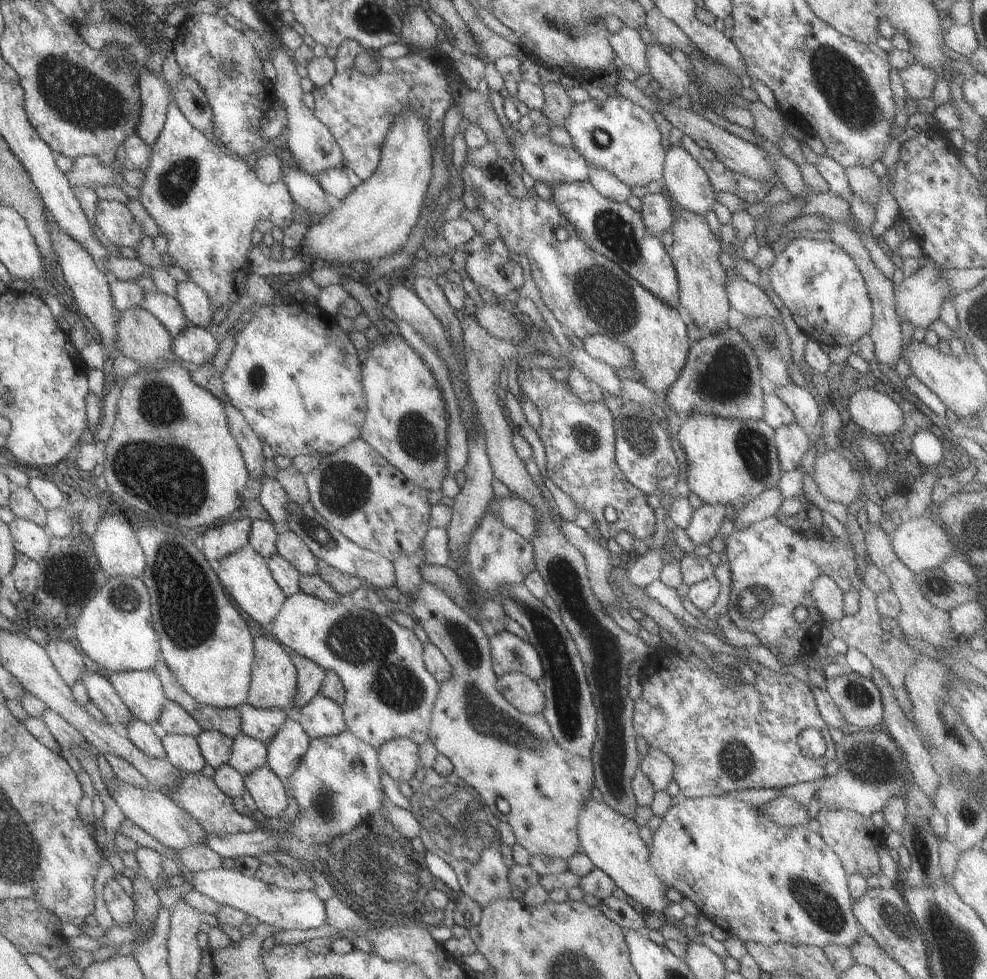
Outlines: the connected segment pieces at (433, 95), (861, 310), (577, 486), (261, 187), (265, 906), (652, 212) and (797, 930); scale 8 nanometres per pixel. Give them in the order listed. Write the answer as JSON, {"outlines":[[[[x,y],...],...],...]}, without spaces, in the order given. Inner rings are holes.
{"outlines":[[[[346,40],[345,43],[337,47],[335,63],[335,76],[324,87],[314,87],[312,90],[312,98],[314,98],[313,114],[332,132],[334,140],[340,148],[343,158],[342,164],[348,170],[352,170],[354,174],[362,181],[368,180],[376,171],[380,163],[380,150],[384,144],[384,136],[388,134],[390,124],[394,122],[396,114],[402,108],[414,108],[418,114],[428,116],[430,114],[430,103],[432,100],[446,99],[448,90],[448,81],[446,74],[440,66],[436,66],[434,62],[422,58],[418,53],[410,53],[402,58],[378,58],[375,52],[364,50],[358,42],[354,40]],[[369,52],[376,62],[378,68],[372,74],[362,74],[358,72],[354,65],[354,58],[358,54]]],[[[791,239],[786,247],[779,250],[770,266],[768,276],[772,289],[784,306],[788,308],[796,324],[806,337],[830,347],[850,347],[869,334],[873,322],[873,309],[867,294],[865,281],[853,259],[830,240]]],[[[521,365],[517,370],[518,384],[529,398],[538,407],[542,422],[538,437],[546,448],[546,472],[548,478],[574,500],[579,511],[586,510],[594,516],[598,523],[598,530],[603,538],[610,541],[616,532],[628,532],[632,537],[647,541],[648,536],[655,532],[656,516],[648,505],[648,495],[637,490],[620,471],[615,460],[615,429],[613,413],[601,401],[582,401],[574,395],[567,381],[559,381],[550,376],[550,370],[544,368],[525,368]],[[611,506],[618,514],[616,522],[608,522],[604,511]]],[[[170,100],[164,128],[162,128],[160,136],[158,136],[158,139],[151,146],[150,163],[145,169],[144,174],[144,181],[139,187],[139,200],[146,212],[148,212],[148,214],[154,218],[154,222],[158,224],[158,228],[160,228],[160,236],[166,238],[168,241],[168,250],[166,250],[166,253],[168,253],[168,256],[174,260],[174,265],[176,267],[182,268],[182,270],[188,272],[191,282],[198,284],[200,288],[204,288],[204,290],[208,292],[208,297],[210,298],[210,302],[212,302],[212,308],[214,308],[214,311],[220,309],[227,312],[234,303],[237,303],[238,300],[241,299],[244,292],[246,292],[246,278],[250,273],[248,250],[253,246],[251,238],[254,230],[257,230],[255,228],[256,222],[258,222],[260,218],[266,218],[266,220],[270,220],[274,227],[279,227],[282,231],[286,226],[290,226],[292,222],[293,212],[296,205],[290,197],[286,184],[281,181],[273,184],[264,184],[264,182],[260,182],[258,176],[256,176],[255,169],[250,167],[246,157],[234,155],[216,142],[211,135],[204,134],[200,130],[194,128],[194,126],[183,116],[183,113],[176,107],[176,102],[174,102],[174,100]]],[[[219,869],[207,871],[194,871],[192,873],[192,886],[200,894],[205,894],[219,902],[221,906],[230,906],[247,917],[256,918],[260,924],[270,924],[277,930],[285,929],[315,929],[326,924],[326,906],[314,890],[280,889],[265,884],[255,877],[244,876],[237,870]]],[[[647,193],[642,200],[642,208],[639,212],[642,214],[644,226],[650,234],[661,236],[673,224],[674,218],[671,206],[667,199],[660,194]]],[[[709,796],[683,798],[678,804],[668,808],[661,818],[661,823],[652,834],[652,840],[648,844],[648,864],[656,878],[666,884],[666,888],[675,888],[684,897],[689,898],[699,908],[701,914],[709,918],[714,925],[721,926],[730,935],[737,936],[744,942],[769,945],[775,942],[785,942],[793,945],[812,945],[823,948],[826,944],[839,944],[849,947],[857,941],[862,932],[856,917],[853,915],[853,898],[851,897],[847,874],[838,858],[838,855],[824,842],[824,839],[814,833],[807,825],[786,826],[779,825],[759,813],[758,807],[750,803],[735,799],[730,796]]]]}

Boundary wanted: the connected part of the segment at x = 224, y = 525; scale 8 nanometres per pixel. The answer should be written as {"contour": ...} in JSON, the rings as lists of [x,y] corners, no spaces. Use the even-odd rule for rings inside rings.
{"contour":[[[242,518],[234,522],[225,519],[210,527],[202,536],[202,554],[206,556],[206,560],[215,564],[245,547],[252,522],[250,518]]]}

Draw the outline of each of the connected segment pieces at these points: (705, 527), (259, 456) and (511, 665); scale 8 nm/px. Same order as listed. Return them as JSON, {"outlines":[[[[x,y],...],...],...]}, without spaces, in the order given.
{"outlines":[[[[704,503],[694,510],[690,524],[686,526],[686,533],[694,546],[709,543],[718,536],[718,531],[724,521],[734,514],[735,508],[730,505],[712,505]]],[[[229,401],[224,402],[222,406],[224,406],[224,414],[226,414],[226,420],[228,420],[230,433],[242,452],[249,478],[260,480],[260,476],[264,473],[263,467],[265,465],[263,456],[264,444],[252,431],[242,412],[234,408]]],[[[502,630],[489,639],[491,662],[494,674],[500,677],[508,672],[522,672],[539,684],[542,681],[543,666],[536,648],[531,643]]]]}

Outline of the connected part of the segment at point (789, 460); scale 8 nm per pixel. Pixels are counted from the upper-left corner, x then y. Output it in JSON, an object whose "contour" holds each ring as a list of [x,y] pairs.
{"contour":[[[796,423],[775,430],[773,437],[782,474],[801,466],[804,454],[810,449],[809,432]]]}

